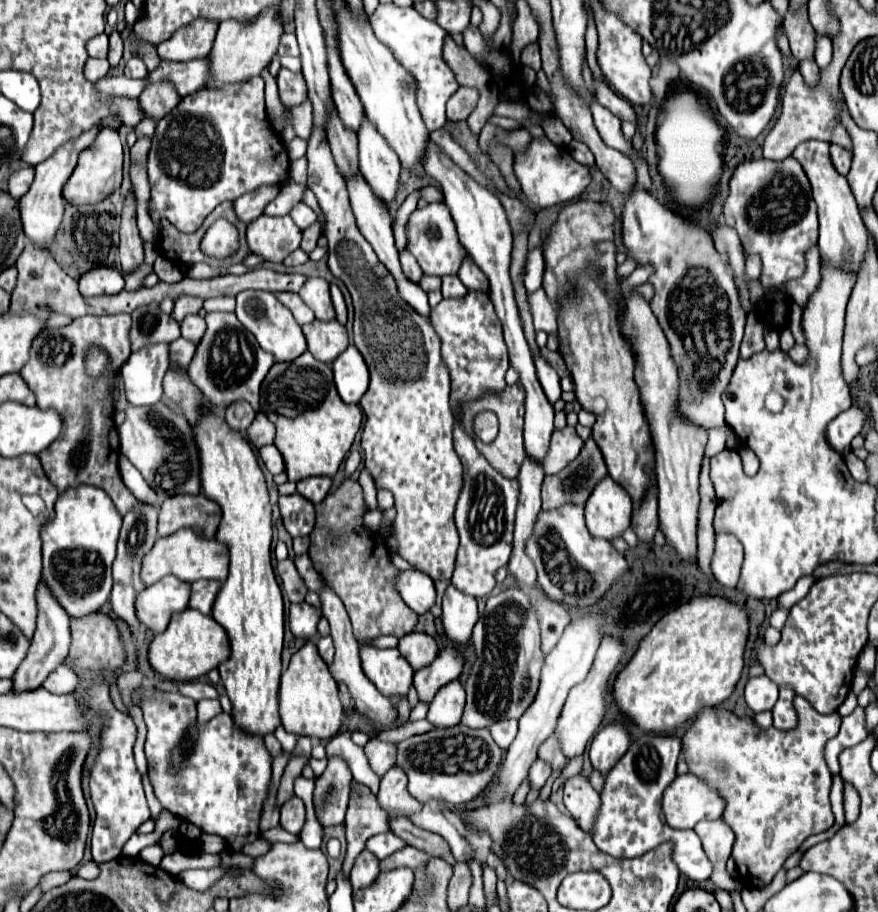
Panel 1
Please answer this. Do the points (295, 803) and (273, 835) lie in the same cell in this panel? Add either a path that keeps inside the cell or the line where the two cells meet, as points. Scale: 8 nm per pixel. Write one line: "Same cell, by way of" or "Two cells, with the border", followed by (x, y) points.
Two cells, with the border (280, 825), (288, 833), (299, 835)

